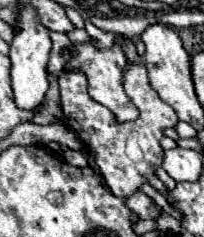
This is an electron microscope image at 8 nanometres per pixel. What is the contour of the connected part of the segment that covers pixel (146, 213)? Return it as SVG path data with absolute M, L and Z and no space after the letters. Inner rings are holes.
M136 192L132 194L132 198L126 198L128 202L128 208L140 218L140 220L146 220L146 218L152 218L156 220L160 214L162 214L162 208L158 204L154 204L154 200L150 196L146 196L144 192Z

